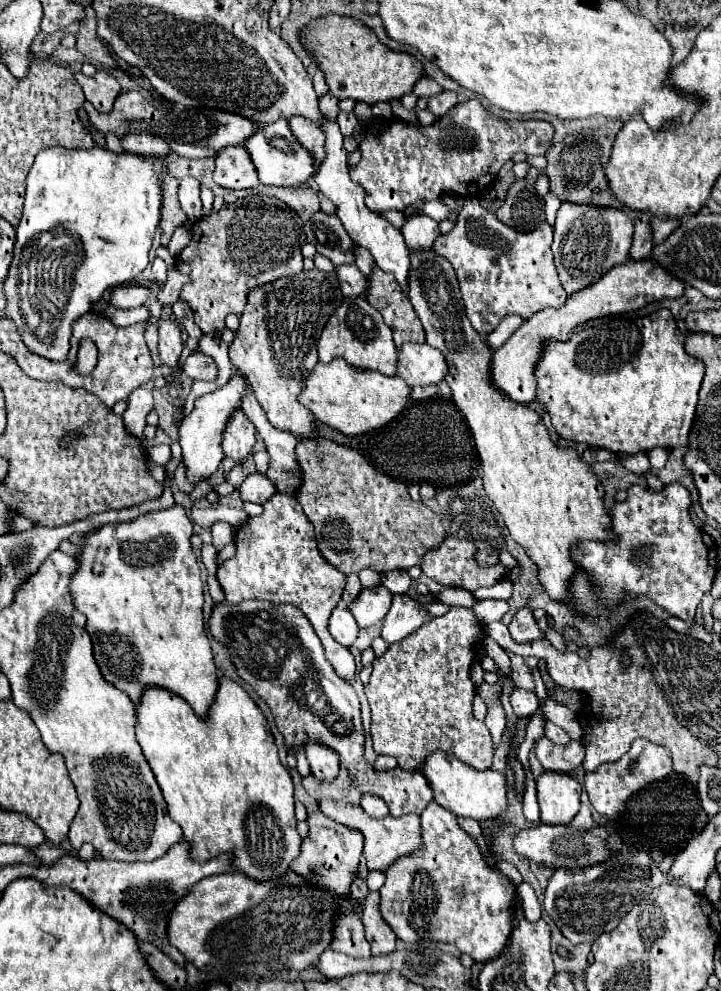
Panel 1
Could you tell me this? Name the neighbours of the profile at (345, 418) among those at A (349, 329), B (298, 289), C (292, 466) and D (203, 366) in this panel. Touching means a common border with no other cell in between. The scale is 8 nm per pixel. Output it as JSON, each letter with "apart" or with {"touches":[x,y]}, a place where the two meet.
{"A":{"touches":[357,368]},"B":{"touches":[300,394]},"C":"apart","D":"apart"}

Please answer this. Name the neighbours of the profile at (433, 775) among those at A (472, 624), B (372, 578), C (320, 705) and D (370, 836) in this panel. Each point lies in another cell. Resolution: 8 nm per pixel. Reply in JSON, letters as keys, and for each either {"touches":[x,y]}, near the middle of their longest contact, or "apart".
{"A":{"touches":[456,757]},"B":"apart","C":{"touches":[427,782]},"D":"apart"}

